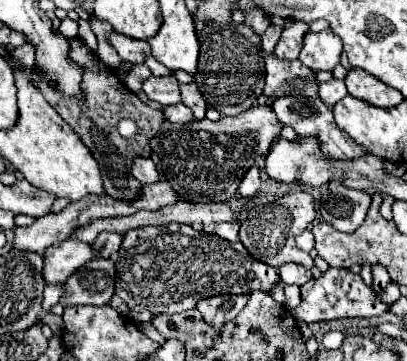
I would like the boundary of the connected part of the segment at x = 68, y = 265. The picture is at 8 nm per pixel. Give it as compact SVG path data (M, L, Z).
M68 238L60 244L46 248L42 276L46 284L64 284L74 270L90 262L94 256L96 254L92 252L90 244L78 238Z

